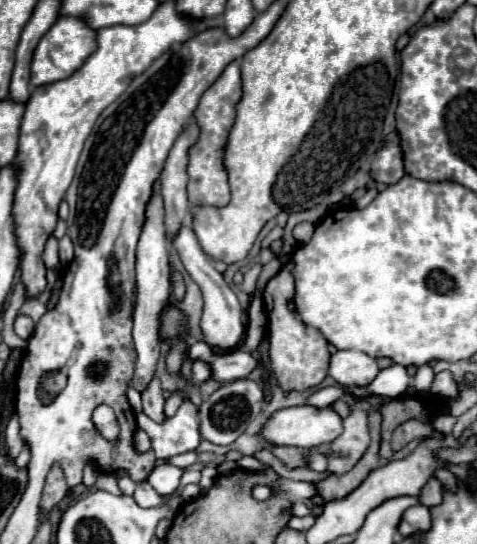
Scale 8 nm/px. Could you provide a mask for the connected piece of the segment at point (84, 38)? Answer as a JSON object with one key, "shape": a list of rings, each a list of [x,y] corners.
{"shape":[[[59,18],[41,38],[31,60],[31,84],[43,86],[71,76],[95,50],[95,30],[87,28],[81,18]]]}

